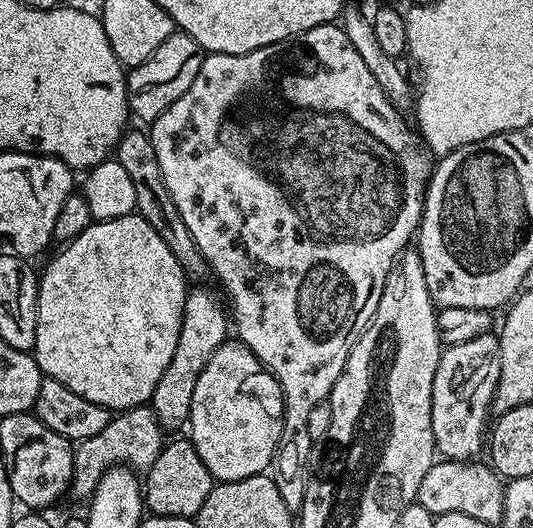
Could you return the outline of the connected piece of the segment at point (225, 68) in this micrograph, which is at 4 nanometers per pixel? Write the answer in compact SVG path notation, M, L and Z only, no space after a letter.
M331 23L317 25L289 41L260 47L256 51L240 55L212 53L203 56L200 71L196 71L196 79L192 79L192 87L188 87L188 91L184 91L184 95L180 95L180 99L176 99L176 103L160 114L148 129L152 147L156 147L160 175L164 175L164 187L168 187L168 195L172 195L172 203L176 203L176 211L180 219L184 219L184 227L188 227L188 235L192 235L203 261L213 273L215 271L230 296L228 309L232 314L233 332L234 329L238 332L235 333L237 340L247 345L260 359L263 369L269 369L280 383L284 411L278 449L272 462L272 476L276 491L284 495L284 503L288 503L292 511L301 510L310 482L316 442L312 435L308 435L309 415L316 408L316 403L329 398L336 379L340 379L344 371L344 363L348 363L352 347L368 327L372 315L376 315L376 303L380 303L390 268L397 261L398 254L411 244L418 231L418 222L422 220L432 161L426 158L427 150L420 144L415 130L411 126L410 130L402 117L405 116L390 102L388 95L380 91L380 83L376 83L372 71L368 71L360 60L360 54L356 52L356 47L352 47L341 24Z

